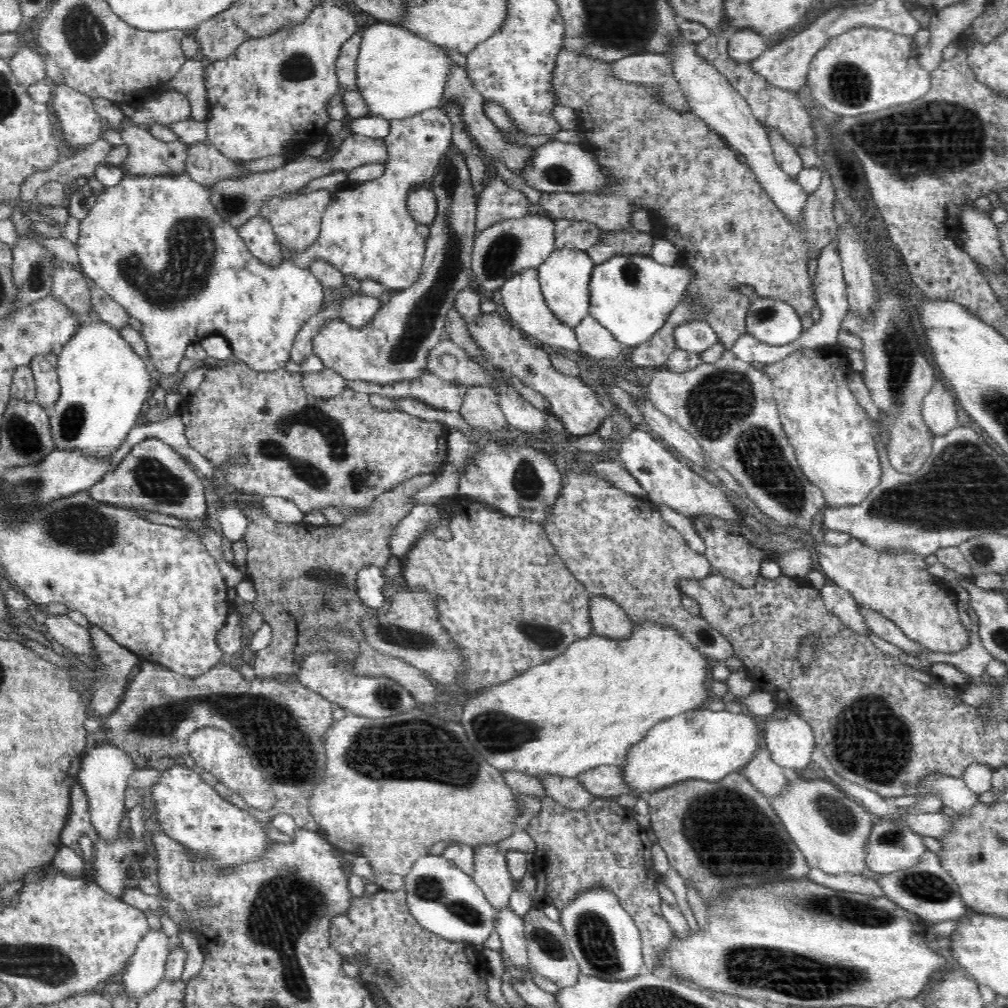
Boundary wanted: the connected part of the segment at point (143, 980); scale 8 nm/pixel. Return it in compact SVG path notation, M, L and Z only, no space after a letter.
M162 928L160 931L148 929L121 973L122 994L136 1002L150 994L163 978L165 962L173 945L174 940L168 939Z

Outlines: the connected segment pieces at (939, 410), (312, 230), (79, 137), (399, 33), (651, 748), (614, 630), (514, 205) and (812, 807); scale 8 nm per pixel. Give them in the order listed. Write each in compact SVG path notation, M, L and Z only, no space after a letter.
M942 380L934 383L926 394L921 413L933 436L943 436L959 426L956 403L958 402L946 387L946 382Z
M326 189L313 190L305 194L297 194L296 191L276 193L268 197L262 205L259 206L260 214L264 214L269 220L277 241L286 246L295 254L306 252L318 238L320 232L320 219L328 202L333 196L332 191Z
M76 91L76 106L51 106L51 110L56 112L64 140L70 146L80 148L100 139L102 118L88 96Z
M378 21L361 29L362 42L355 65L355 90L372 114L388 121L406 119L442 107L443 86L451 67L446 49L400 25Z
M698 709L686 711L681 715L656 723L638 744L630 748L626 754L621 767L622 783L634 796L636 792L664 791L682 782L692 780L704 780L717 782L724 779L732 772L741 771L744 765L754 757L755 750L759 747L759 741L763 740L758 736L758 725L752 714L726 711L711 711L710 709Z
M591 595L587 602L593 633L623 639L631 632L633 622L624 609L608 596Z
M499 175L490 178L482 192L477 198L476 236L502 220L530 215L526 195L508 186Z
M786 769L788 784L784 792L770 798L771 807L780 823L788 831L793 842L798 846L802 855L807 859L810 868L822 869L828 874L871 874L866 865L865 849L867 848L870 832L874 827L872 814L854 798L851 798L838 786L832 786L828 779L802 780L795 774L795 770Z

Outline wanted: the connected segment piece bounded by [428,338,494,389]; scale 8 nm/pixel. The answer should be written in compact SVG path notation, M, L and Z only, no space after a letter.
M444 338L441 342L438 342L437 347L434 347L428 352L429 368L435 376L442 378L444 381L454 383L454 385L468 385L473 386L487 386L491 389L493 378L486 375L486 371L480 365L477 365L470 359L470 356L448 338Z

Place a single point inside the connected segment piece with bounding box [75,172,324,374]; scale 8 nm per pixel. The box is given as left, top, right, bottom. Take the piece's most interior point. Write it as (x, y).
(158, 246)

